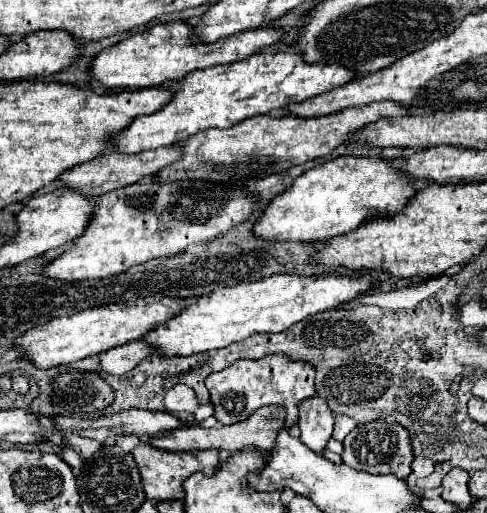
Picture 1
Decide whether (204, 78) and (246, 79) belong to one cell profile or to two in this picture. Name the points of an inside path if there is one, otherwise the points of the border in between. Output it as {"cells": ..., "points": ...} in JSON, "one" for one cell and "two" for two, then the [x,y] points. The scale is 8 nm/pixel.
{"cells":"one","points":[[233,83]]}

